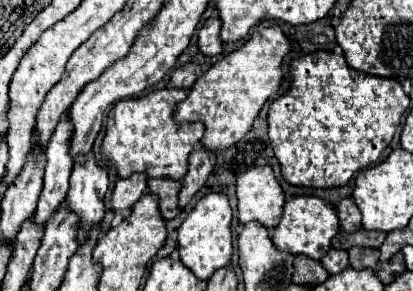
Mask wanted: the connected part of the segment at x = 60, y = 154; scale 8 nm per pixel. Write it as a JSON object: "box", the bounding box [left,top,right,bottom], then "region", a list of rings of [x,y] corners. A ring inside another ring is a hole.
{"box":[36,110,72,224],"region":[[[68,110],[60,116],[56,130],[46,144],[46,174],[44,188],[36,208],[36,222],[46,224],[52,218],[56,206],[66,198],[68,178],[72,172],[72,156],[70,156],[70,140],[72,140],[72,122],[68,120]]]}

